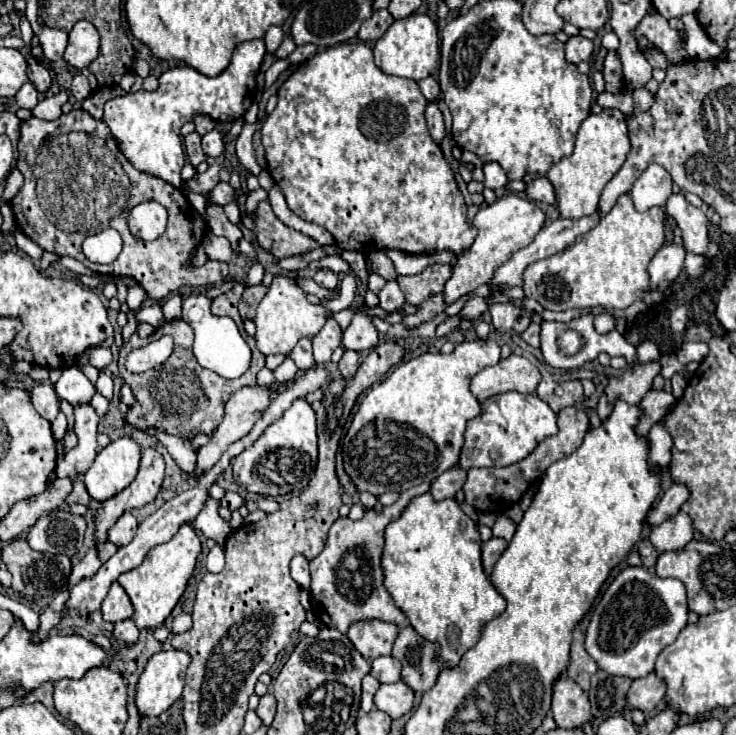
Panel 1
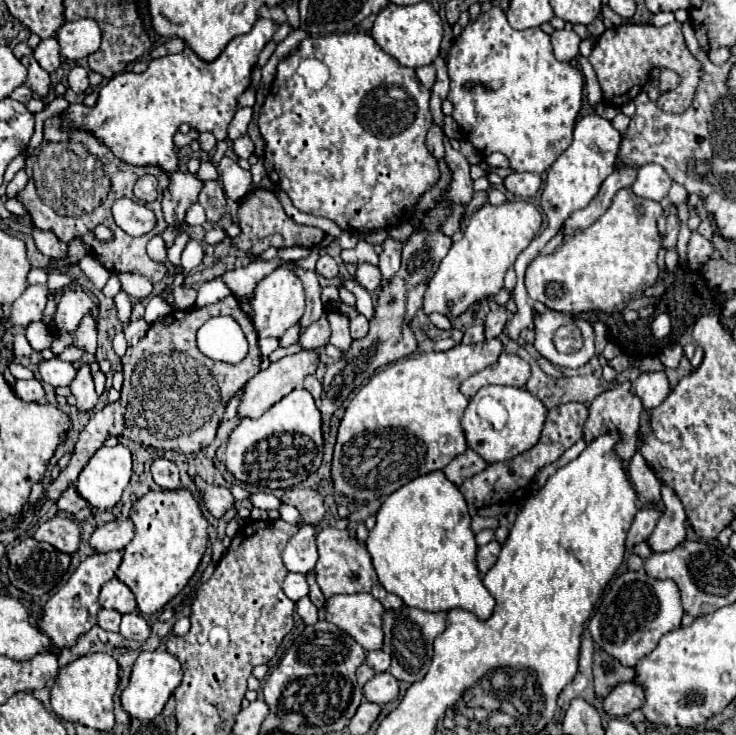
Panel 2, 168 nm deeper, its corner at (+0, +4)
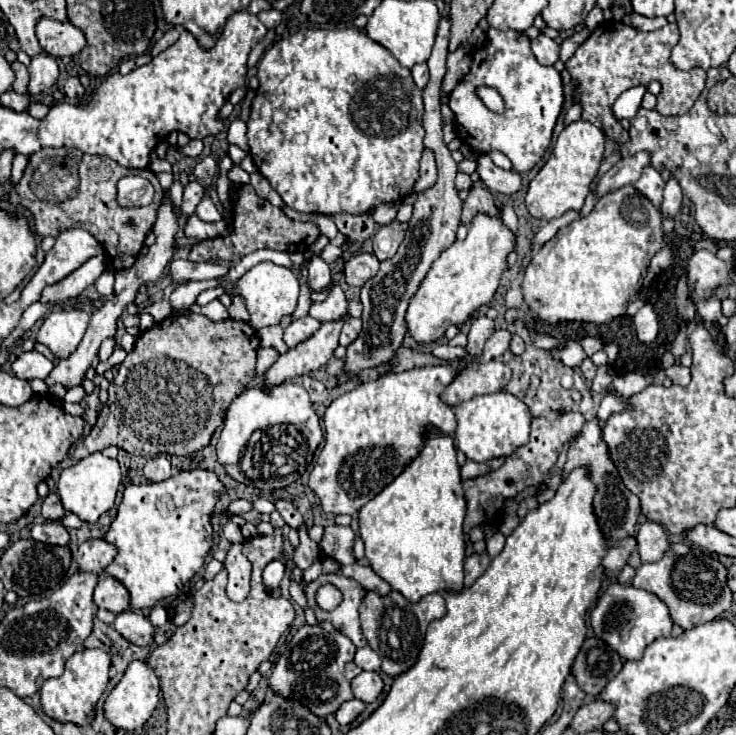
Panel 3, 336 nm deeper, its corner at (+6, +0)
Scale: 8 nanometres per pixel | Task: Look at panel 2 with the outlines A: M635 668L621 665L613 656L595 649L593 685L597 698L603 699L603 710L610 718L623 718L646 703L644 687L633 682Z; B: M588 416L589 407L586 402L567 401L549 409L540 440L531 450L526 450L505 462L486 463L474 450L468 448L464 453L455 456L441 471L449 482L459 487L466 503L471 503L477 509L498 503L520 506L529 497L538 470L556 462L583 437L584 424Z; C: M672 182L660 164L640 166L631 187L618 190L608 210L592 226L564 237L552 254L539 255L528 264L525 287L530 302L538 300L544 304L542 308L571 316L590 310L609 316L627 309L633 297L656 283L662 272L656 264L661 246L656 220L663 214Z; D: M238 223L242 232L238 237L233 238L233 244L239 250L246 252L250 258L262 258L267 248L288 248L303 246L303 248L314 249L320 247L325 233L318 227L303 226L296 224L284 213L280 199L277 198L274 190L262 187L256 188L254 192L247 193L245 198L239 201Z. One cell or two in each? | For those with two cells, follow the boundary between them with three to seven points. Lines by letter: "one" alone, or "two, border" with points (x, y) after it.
A: two, border (632, 681), (623, 681), (602, 698)
B: two, border (487, 463), (482, 469), (467, 477), (458, 486)
C: two, border (630, 187), (638, 196), (653, 199), (663, 204)
D: one

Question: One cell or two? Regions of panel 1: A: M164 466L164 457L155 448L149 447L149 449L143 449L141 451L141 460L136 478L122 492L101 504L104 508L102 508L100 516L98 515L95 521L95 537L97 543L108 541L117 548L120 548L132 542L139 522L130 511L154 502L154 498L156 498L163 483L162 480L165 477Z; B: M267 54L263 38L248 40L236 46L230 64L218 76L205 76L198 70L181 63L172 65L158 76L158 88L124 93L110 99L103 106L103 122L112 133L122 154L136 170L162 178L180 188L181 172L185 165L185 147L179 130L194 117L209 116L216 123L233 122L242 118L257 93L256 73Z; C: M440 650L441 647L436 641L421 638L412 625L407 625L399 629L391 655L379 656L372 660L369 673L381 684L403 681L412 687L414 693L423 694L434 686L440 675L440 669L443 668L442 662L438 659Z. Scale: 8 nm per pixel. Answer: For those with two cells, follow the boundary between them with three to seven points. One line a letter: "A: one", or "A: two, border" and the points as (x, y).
A: two, border (129, 511), (127, 510), (107, 530), (107, 540)
B: one
C: two, border (390, 655), (401, 664), (401, 680)

